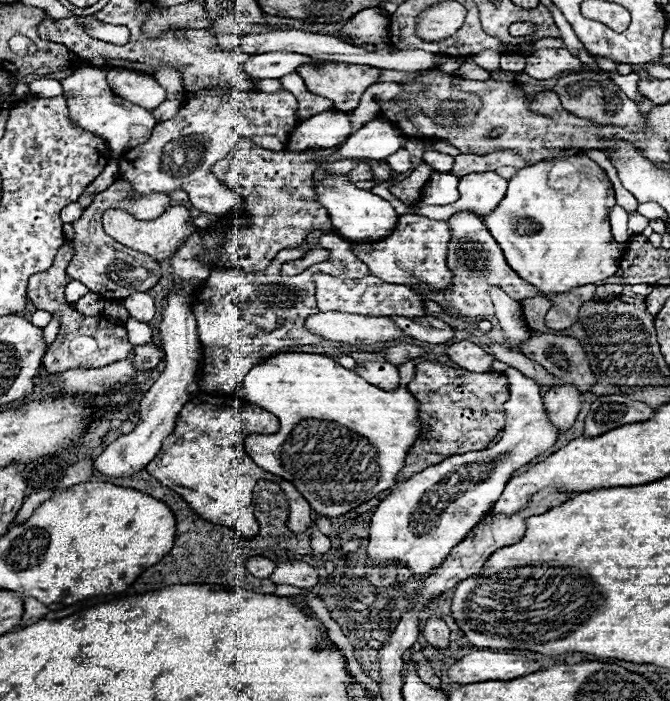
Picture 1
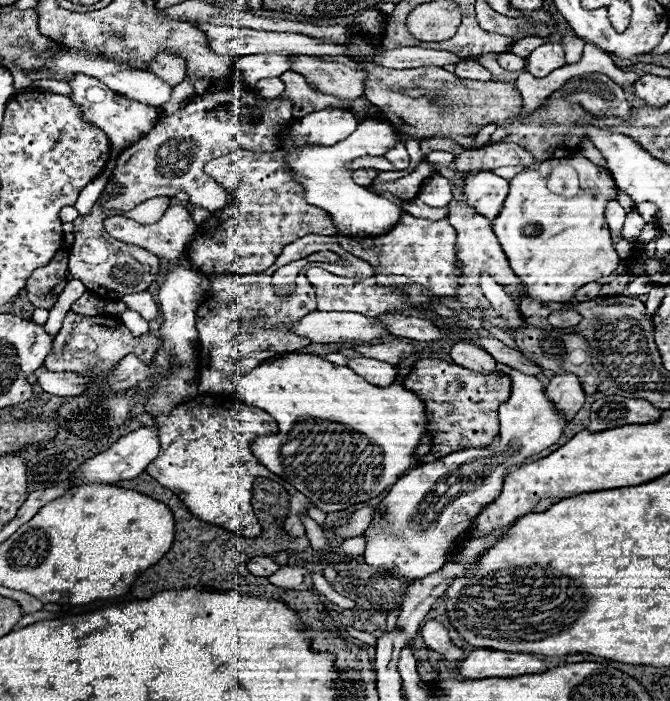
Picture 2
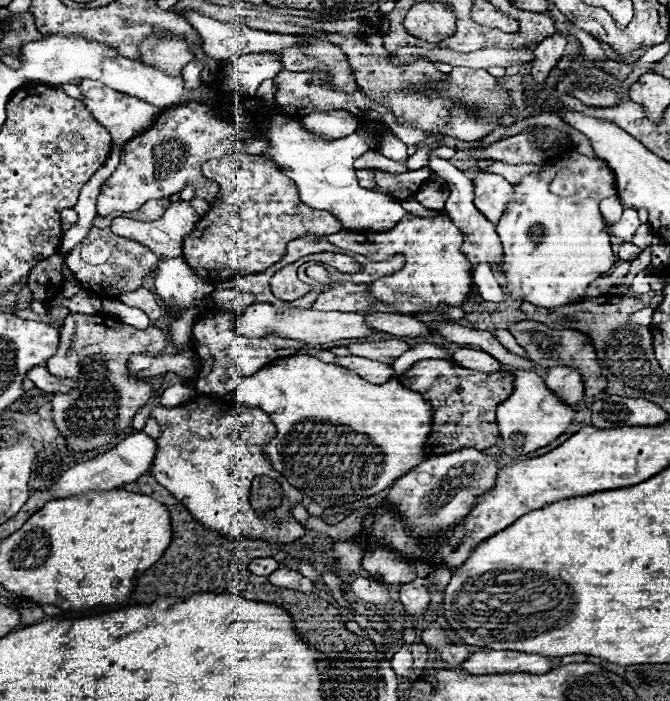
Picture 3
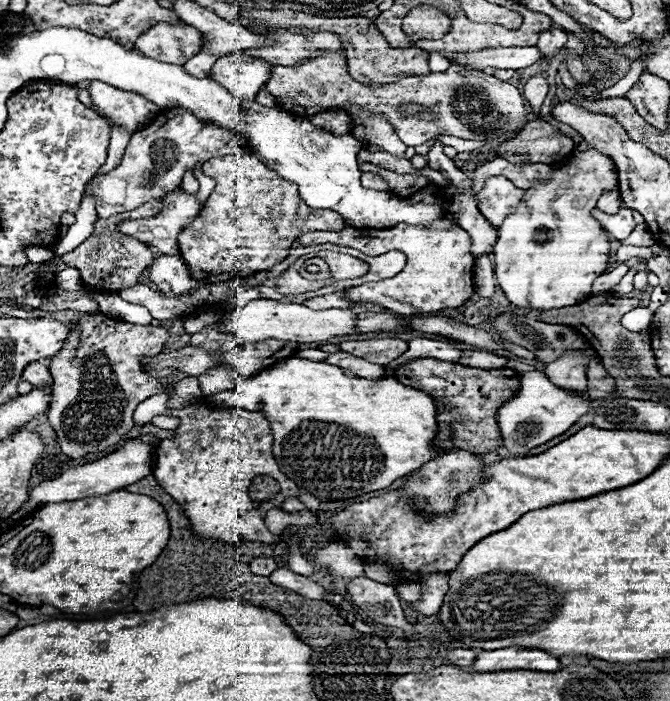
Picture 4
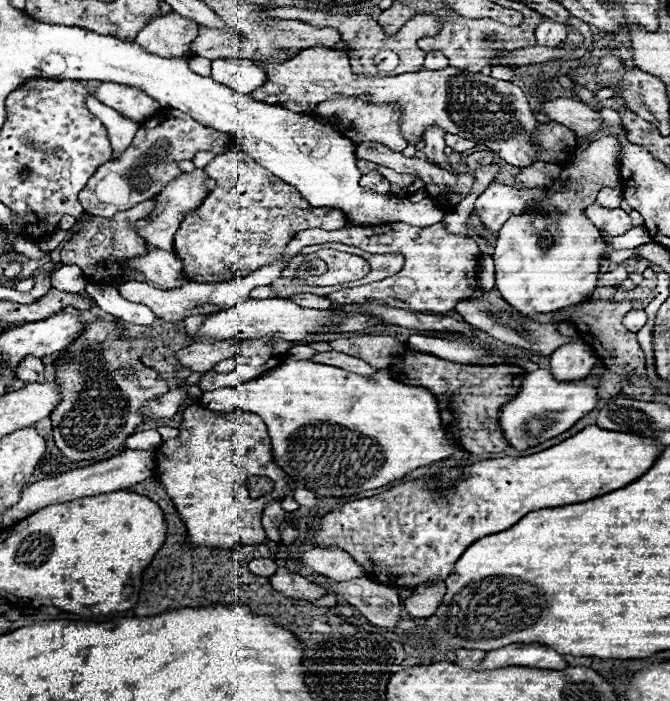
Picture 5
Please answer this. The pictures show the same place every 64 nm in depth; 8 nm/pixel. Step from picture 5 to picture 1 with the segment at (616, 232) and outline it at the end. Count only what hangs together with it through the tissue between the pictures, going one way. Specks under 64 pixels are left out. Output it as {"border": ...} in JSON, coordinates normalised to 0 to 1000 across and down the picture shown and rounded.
{"border":[[[952,302],[940,305],[940,311],[937,311],[937,328],[940,328],[940,334],[958,334],[958,328],[964,322],[967,322],[967,314],[958,305],[952,305]]]}

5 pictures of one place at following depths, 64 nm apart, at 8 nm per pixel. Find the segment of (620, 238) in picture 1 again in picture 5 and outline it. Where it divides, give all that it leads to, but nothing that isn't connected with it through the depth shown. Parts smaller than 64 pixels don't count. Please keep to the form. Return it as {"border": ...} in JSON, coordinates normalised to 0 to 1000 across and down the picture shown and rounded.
{"border":[[[899,268],[890,282],[890,288],[901,297],[922,297],[925,285],[928,285],[928,274],[922,268]]]}

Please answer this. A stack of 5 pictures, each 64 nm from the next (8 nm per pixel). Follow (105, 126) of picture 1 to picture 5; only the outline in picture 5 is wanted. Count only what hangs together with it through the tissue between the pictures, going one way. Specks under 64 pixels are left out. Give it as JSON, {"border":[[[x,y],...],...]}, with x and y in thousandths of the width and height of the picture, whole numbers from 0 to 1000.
{"border":[[[155,117],[152,123],[146,123],[140,137],[152,148],[176,157],[179,163],[203,174],[218,174],[218,168],[227,168],[224,163],[233,165],[236,157],[242,154],[236,146],[230,146],[230,140],[224,140],[212,128],[170,117]]]}

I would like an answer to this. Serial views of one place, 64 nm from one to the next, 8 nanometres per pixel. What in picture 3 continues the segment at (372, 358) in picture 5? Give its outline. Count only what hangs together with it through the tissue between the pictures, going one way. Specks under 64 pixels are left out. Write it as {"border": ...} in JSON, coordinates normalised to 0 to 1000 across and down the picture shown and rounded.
{"border":[[[567,485],[567,488],[543,488],[543,491],[519,491],[522,505],[555,511],[564,516],[585,519],[597,505],[612,499],[612,494],[603,485]]]}

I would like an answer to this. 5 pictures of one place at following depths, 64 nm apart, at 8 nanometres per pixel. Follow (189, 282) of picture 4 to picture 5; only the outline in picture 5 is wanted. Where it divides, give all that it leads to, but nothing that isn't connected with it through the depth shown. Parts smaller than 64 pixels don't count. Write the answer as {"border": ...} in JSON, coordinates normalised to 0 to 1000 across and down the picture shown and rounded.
{"border":[[[221,354],[218,362],[191,368],[191,382],[212,388],[224,402],[236,402],[248,414],[269,411],[281,402],[272,394],[272,374],[263,368],[263,362],[239,354]]]}

